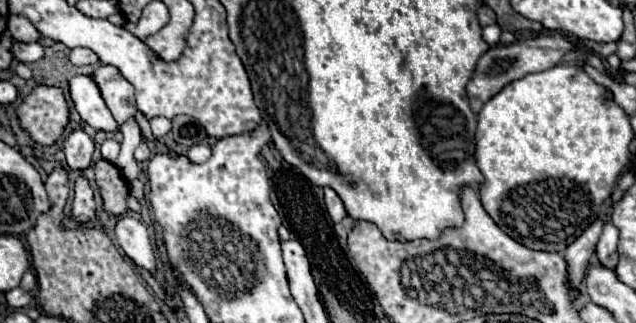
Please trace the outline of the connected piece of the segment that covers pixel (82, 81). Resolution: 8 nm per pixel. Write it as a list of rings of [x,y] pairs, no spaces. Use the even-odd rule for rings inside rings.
[[[77,75],[69,81],[71,99],[81,119],[97,131],[115,133],[119,131],[119,123],[113,119],[109,107],[105,103],[97,103],[97,87],[91,87],[91,75]]]

